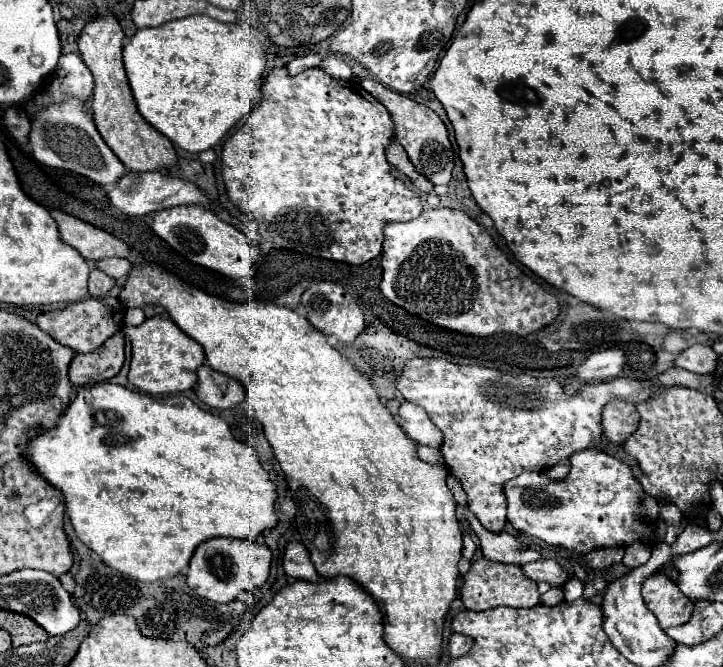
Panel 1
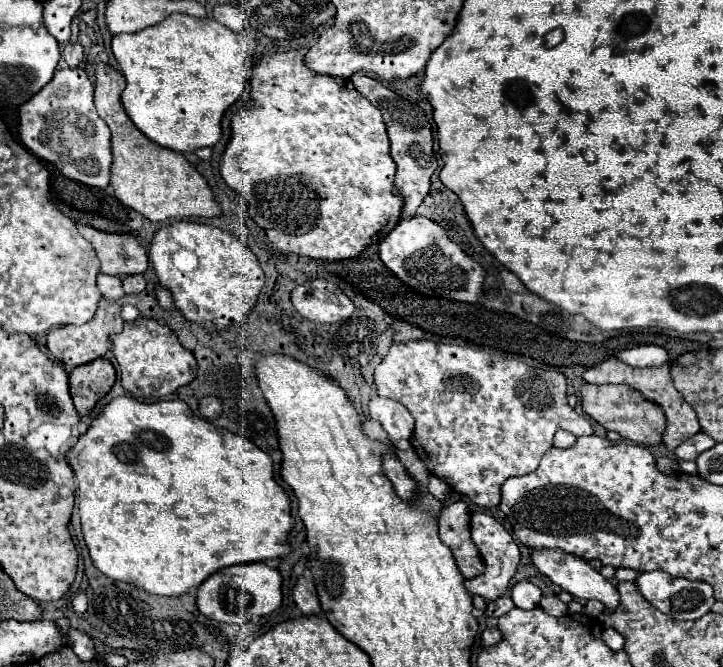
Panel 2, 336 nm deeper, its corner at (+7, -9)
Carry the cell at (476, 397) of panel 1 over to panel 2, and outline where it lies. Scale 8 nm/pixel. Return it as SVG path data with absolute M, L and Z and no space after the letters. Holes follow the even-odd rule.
M433 340L395 342L375 368L375 384L379 396L399 400L413 414L415 432L411 446L419 452L419 458L431 474L445 480L453 490L463 492L463 496L479 508L499 506L501 486L507 476L533 472L541 456L553 446L553 434L557 430L569 430L575 436L593 434L587 418L579 416L567 404L567 380L561 372L533 368L521 360L491 356L467 346Z

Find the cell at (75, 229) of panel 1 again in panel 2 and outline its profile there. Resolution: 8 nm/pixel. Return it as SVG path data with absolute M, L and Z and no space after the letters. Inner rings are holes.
M79 224L77 228L93 244L97 258L101 262L101 272L129 276L143 274L149 268L149 258L139 236L101 232L93 226L83 224Z

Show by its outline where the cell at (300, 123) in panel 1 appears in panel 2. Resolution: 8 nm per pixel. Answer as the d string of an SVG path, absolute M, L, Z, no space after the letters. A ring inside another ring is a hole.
M307 48L267 54L253 68L253 74L251 74L251 106L241 108L233 118L235 134L229 140L229 144L227 144L227 148L221 156L221 176L233 190L237 190L245 198L251 218L267 232L269 242L277 250L293 252L293 254L299 254L299 256L325 260L325 262L351 260L351 258L359 256L369 244L381 242L395 228L395 224L401 218L401 198L397 198L395 192L393 192L395 162L391 160L391 154L389 154L389 138L387 138L387 130L385 130L381 112L367 98L363 98L355 90L351 80L317 74L311 68L307 68L305 62L303 62L305 54L307 54Z

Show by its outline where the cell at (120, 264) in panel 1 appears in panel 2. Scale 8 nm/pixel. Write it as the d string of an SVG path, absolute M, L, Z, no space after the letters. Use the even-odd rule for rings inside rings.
M133 274L133 276L125 276L123 278L123 288L127 294L139 294L145 290L145 278L141 274Z

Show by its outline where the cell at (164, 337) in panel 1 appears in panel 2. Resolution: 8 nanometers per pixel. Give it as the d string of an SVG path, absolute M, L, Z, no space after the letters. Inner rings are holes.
M137 318L125 322L123 332L111 336L113 356L121 368L121 384L133 398L165 398L177 388L189 384L197 374L197 360L187 350L177 334L151 318Z

